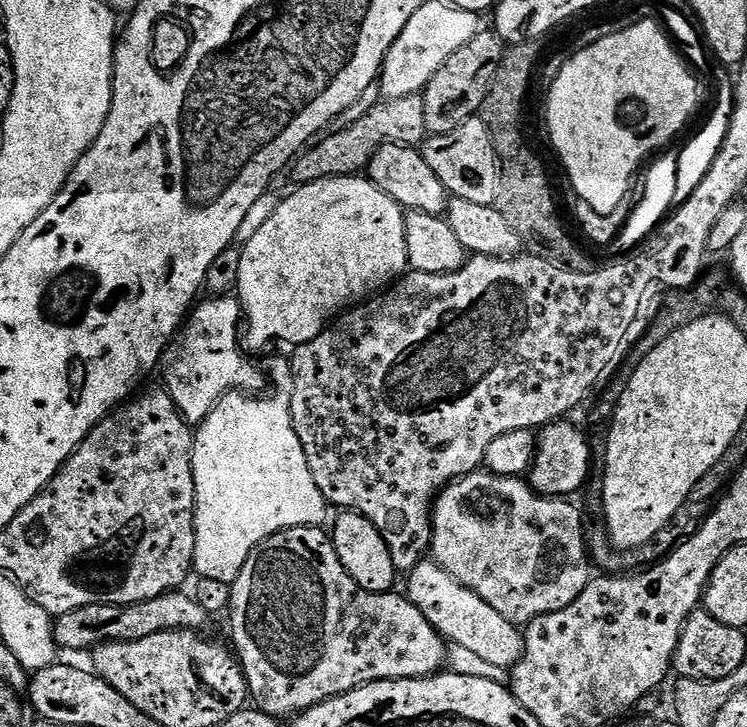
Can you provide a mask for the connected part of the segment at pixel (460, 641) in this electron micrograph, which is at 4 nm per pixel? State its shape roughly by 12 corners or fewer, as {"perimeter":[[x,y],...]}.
{"perimeter":[[420,562],[407,599],[445,641],[511,669],[509,621],[447,575]]}

